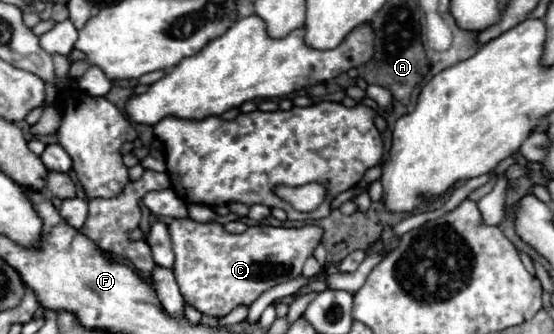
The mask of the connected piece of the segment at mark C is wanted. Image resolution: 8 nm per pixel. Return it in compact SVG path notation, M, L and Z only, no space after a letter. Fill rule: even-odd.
M185 217L173 219L173 223L169 225L169 233L173 239L173 253L175 253L173 273L181 289L181 295L201 313L219 317L231 313L237 305L251 305L267 289L301 275L305 259L313 255L323 235L319 225L303 225L297 229L291 227L289 255L293 257L289 257L289 261L277 261L275 245L265 225L253 225L247 231L233 235L223 231L223 225L217 221L199 223L193 221L191 217ZM291 231L295 231L295 235ZM297 231L303 231L303 235L299 235Z

